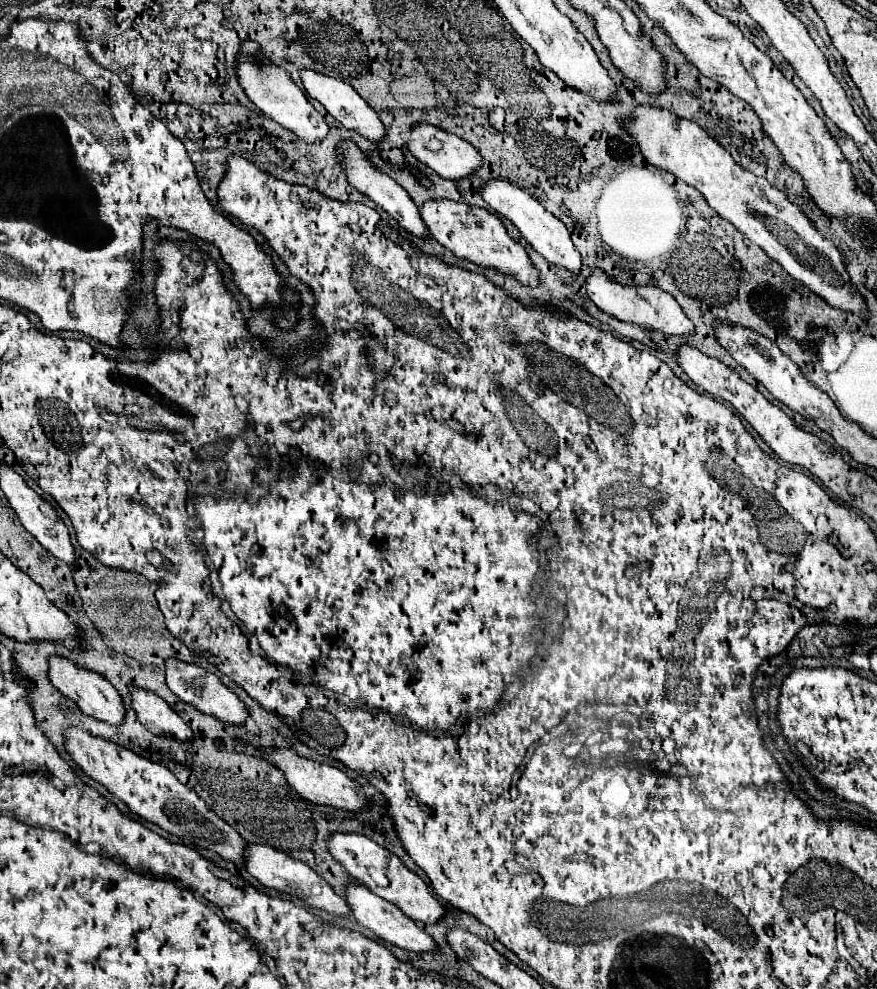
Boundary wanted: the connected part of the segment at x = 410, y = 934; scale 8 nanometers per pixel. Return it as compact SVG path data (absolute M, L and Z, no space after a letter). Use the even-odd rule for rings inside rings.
M351 884L347 888L347 894L345 894L345 900L353 906L353 914L355 914L355 920L373 930L381 940L393 944L393 946L399 946L403 950L409 950L409 952L437 952L437 942L425 932L421 930L411 918L407 918L397 906L393 906L391 902L385 902L383 898L379 898L377 894L373 894L369 888L365 886L355 886Z

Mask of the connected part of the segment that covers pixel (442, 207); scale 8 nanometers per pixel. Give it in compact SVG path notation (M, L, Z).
M445 200L445 202L425 202L425 206L421 208L421 216L425 218L425 224L429 226L431 236L439 244L449 248L457 258L465 258L473 264L479 264L481 268L493 268L505 276L513 276L523 286L541 284L539 270L529 260L525 248L507 234L497 214L485 208Z

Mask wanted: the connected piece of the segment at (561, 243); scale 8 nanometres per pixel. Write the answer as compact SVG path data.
M491 180L487 182L487 186L481 188L481 196L485 198L485 202L499 214L499 216L505 216L507 220L511 220L517 230L521 232L521 236L551 264L555 266L561 266L565 268L567 272L571 272L575 278L581 274L581 254L575 250L573 242L571 242L571 236L569 236L569 230L567 226L555 218L551 212L547 212L531 194L527 194L525 190L517 188L515 184L507 182L507 180Z

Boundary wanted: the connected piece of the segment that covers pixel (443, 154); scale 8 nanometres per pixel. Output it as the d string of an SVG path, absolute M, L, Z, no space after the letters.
M417 124L409 136L409 150L413 156L417 156L425 166L429 166L431 170L435 170L441 178L447 180L461 180L467 178L471 174L475 174L481 166L483 166L483 158L481 154L475 150L473 144L469 144L467 140L443 132L431 124Z

